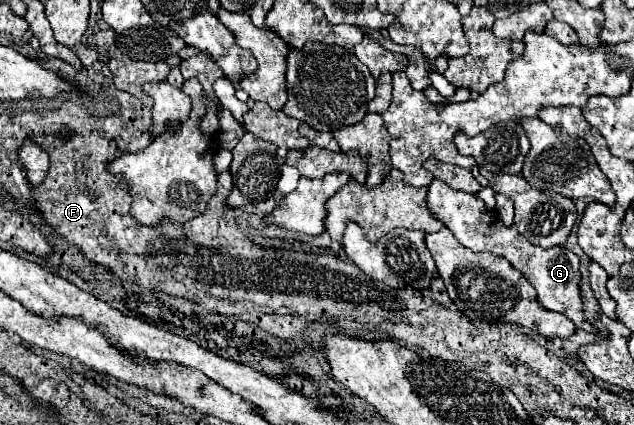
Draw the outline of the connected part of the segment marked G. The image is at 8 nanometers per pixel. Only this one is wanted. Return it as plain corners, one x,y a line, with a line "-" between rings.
434,179
428,189
428,207
432,209
434,217
444,221
444,225
454,233
454,237
472,251
490,251
494,255
500,255
512,263
514,269
518,269
536,289
538,301
542,307
566,315
576,327
592,331
592,323
584,317
584,299
580,291
580,257
564,247
552,247
542,249
538,245
526,243
522,235
518,235
516,227
504,227
496,213
486,213
484,203
470,193
454,191
446,183

